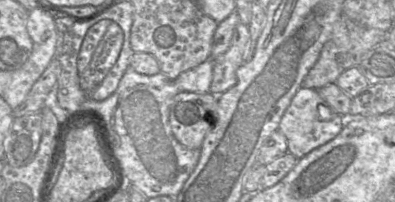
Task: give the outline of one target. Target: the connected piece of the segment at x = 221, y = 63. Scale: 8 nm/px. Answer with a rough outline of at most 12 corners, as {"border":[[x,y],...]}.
{"border":[[239,22],[229,49],[213,59],[210,93],[221,95],[237,83],[250,41]]}

